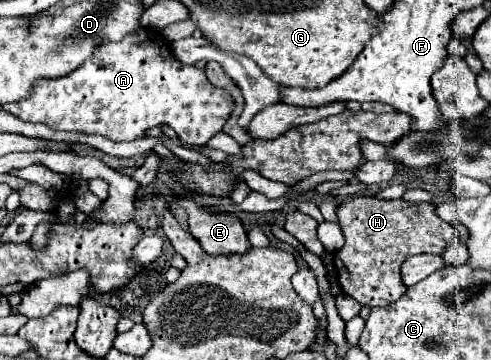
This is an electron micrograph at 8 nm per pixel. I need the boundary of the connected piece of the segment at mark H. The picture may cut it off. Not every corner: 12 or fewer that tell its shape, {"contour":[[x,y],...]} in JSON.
{"contour":[[357,194],[337,210],[337,280],[361,306],[399,300],[401,264],[443,254],[435,204]]}

